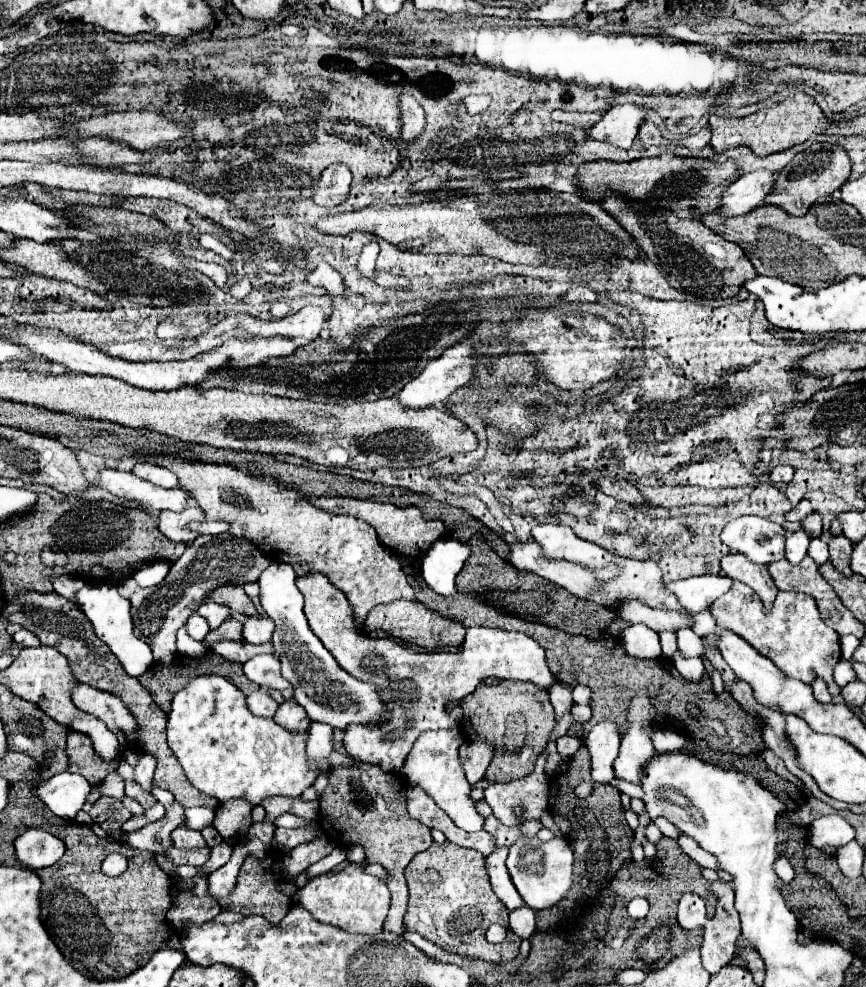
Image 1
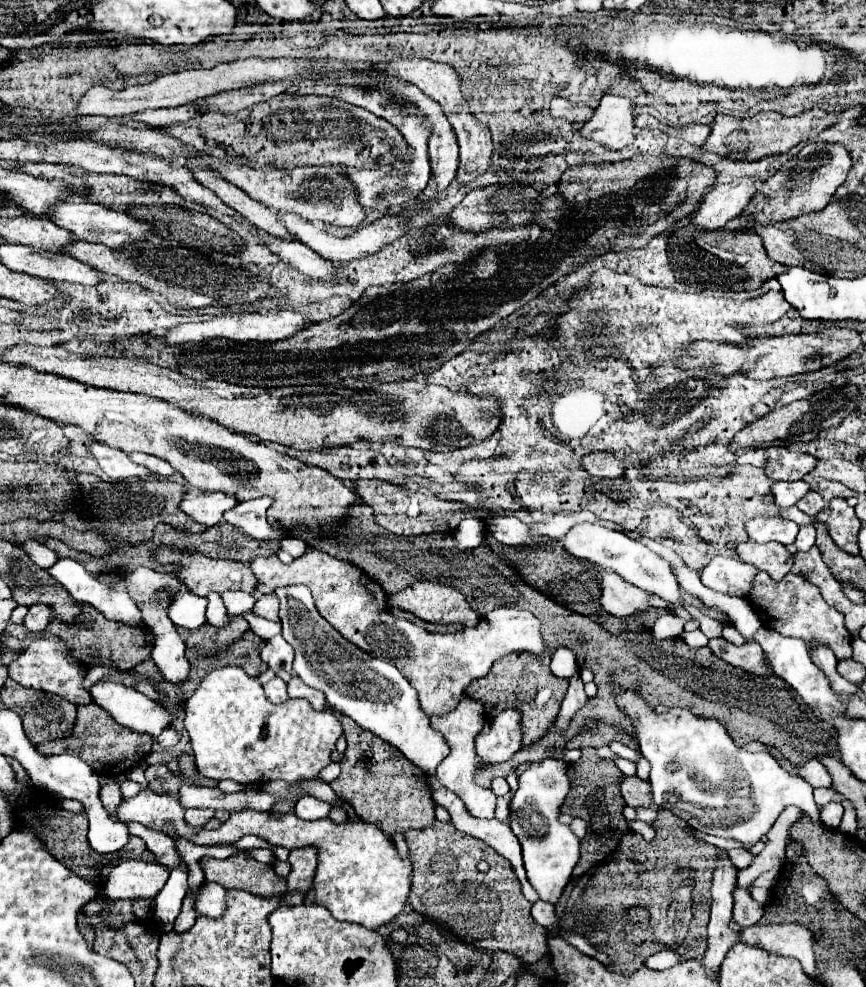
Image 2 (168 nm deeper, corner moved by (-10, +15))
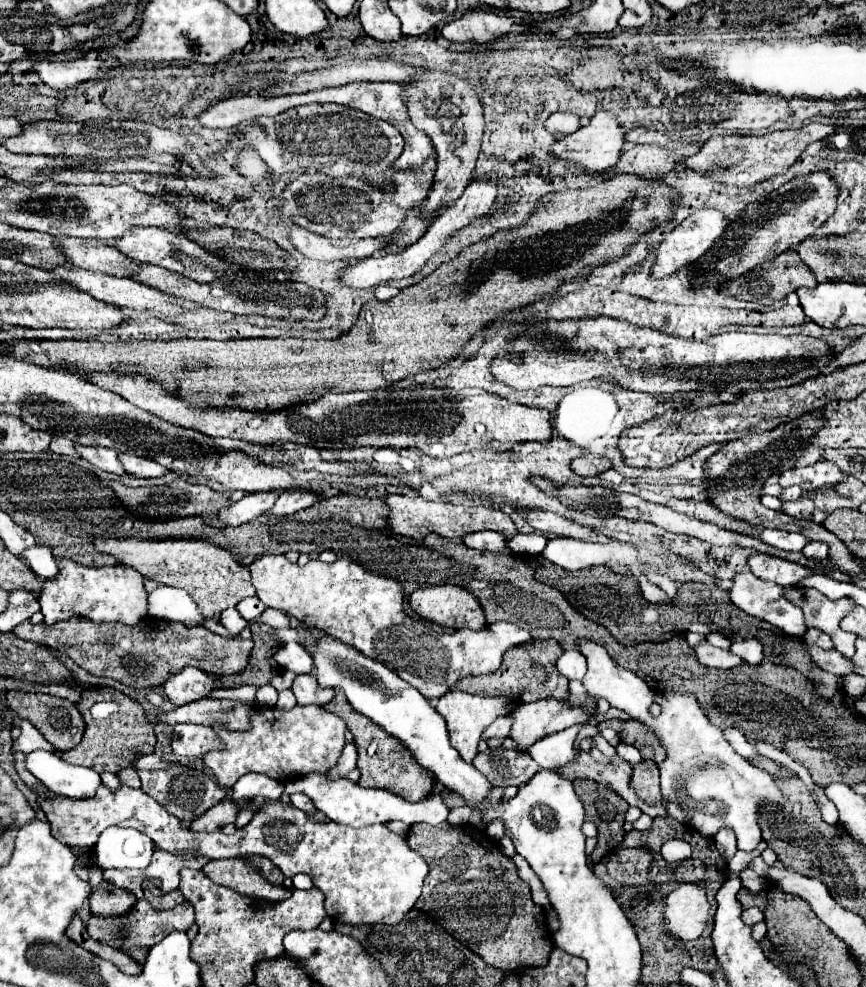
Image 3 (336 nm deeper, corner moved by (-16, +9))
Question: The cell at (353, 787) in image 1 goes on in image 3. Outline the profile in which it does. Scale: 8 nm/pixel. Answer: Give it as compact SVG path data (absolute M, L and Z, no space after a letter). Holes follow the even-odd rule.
M336 692L334 700L330 704L326 704L326 708L330 712L334 712L336 716L340 716L348 730L354 734L354 742L358 748L358 770L360 770L360 780L358 784L364 788L382 788L388 790L408 802L422 802L424 798L428 798L432 794L434 788L434 774L424 770L422 766L416 764L416 760L412 760L412 756L408 756L408 750L404 750L404 746L400 746L400 742L396 742L396 738L388 738L388 734L384 736L384 730L380 730L374 722L368 722L368 718L356 714L352 710L352 706L348 706L348 700L344 700L344 694Z

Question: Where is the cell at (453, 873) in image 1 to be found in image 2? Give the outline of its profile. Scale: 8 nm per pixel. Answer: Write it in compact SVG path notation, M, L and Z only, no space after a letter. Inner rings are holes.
M436 820L432 826L406 832L406 844L408 856L414 862L410 904L416 912L446 926L476 948L510 952L526 966L548 954L546 930L532 920L532 904L522 896L510 862L486 842L462 834L450 822L442 824ZM480 860L490 864L486 874L476 870Z

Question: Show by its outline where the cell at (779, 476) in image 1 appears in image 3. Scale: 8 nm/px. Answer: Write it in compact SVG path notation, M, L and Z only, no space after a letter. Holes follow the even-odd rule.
M816 462L812 466L806 466L806 468L792 468L792 470L786 470L780 474L780 480L778 484L782 488L788 488L788 486L802 486L806 492L814 490L814 488L820 488L820 486L836 486L838 482L844 480L844 472L838 470L832 462Z

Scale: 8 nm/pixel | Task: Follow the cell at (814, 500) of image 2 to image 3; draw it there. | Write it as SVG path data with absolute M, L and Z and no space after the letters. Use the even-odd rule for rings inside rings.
M804 496L804 498L796 500L796 502L784 502L782 512L784 514L790 514L790 516L794 516L798 520L804 520L804 518L812 518L814 508L816 508L814 506L814 500L808 498L808 496Z

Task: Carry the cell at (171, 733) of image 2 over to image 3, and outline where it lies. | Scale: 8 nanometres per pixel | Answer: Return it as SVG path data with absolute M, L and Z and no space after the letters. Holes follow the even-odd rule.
M176 724L170 738L170 748L178 756L200 756L208 750L220 748L220 740L210 726Z

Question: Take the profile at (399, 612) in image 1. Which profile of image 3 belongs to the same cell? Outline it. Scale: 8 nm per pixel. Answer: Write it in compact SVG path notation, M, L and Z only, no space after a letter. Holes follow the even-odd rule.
M444 584L420 588L410 596L410 608L438 626L480 630L486 626L480 602L464 588Z

